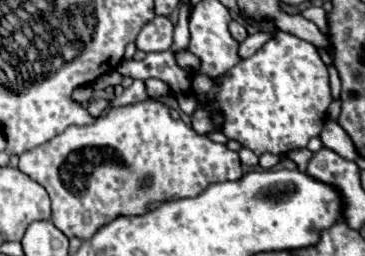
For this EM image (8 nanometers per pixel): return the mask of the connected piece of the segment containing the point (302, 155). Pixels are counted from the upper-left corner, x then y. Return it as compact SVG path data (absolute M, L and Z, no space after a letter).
M297 148L297 150L291 150L287 156L297 164L297 168L299 168L301 172L305 172L307 162L309 162L309 158L313 156L313 152L307 150L307 148Z

